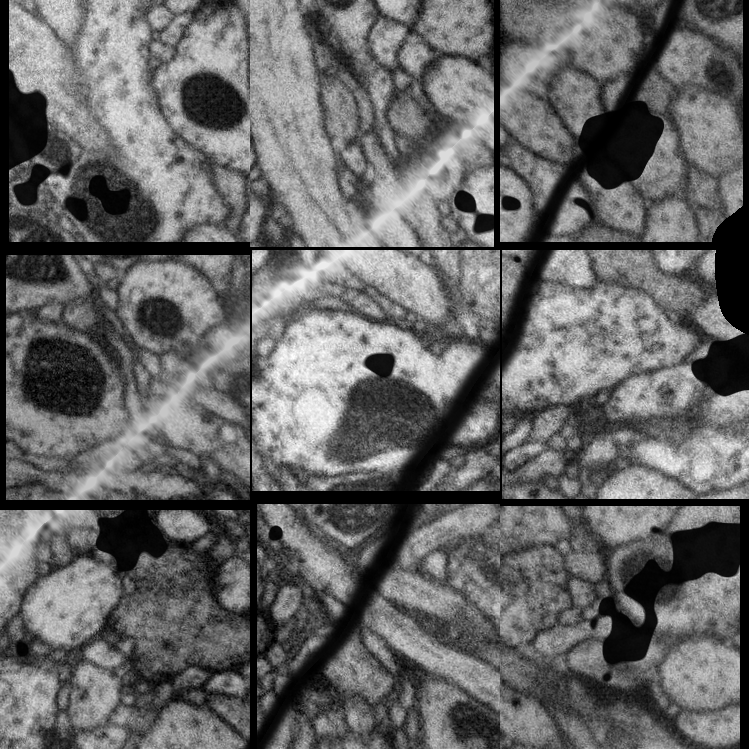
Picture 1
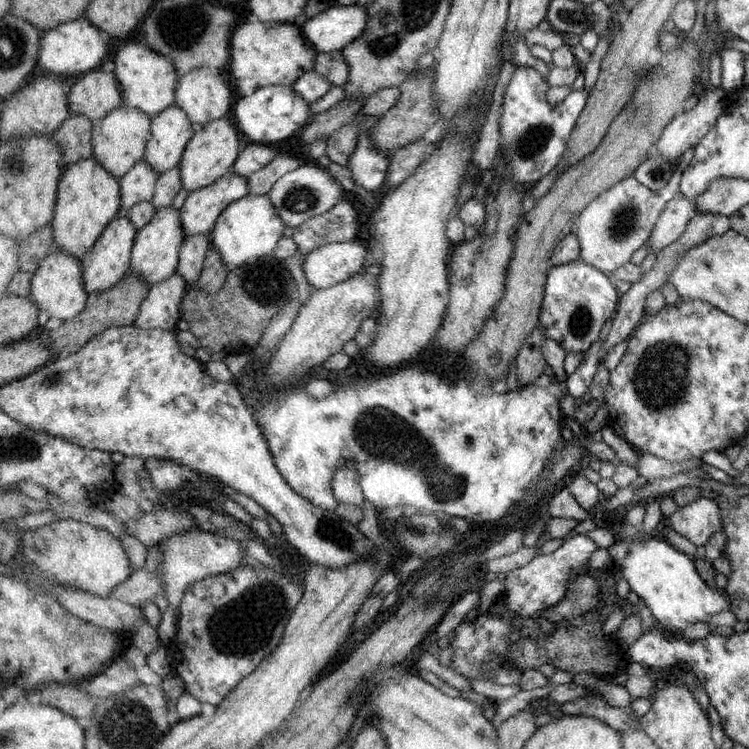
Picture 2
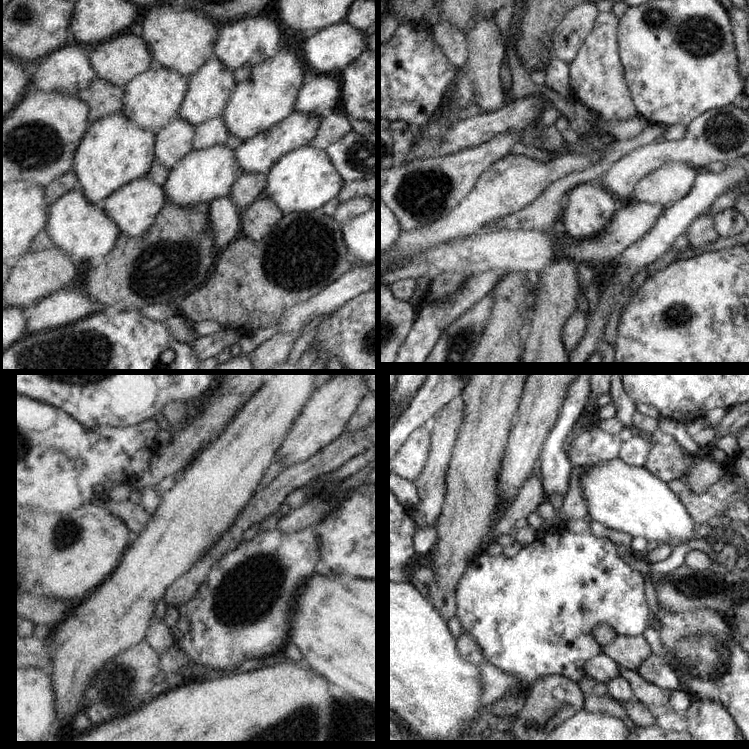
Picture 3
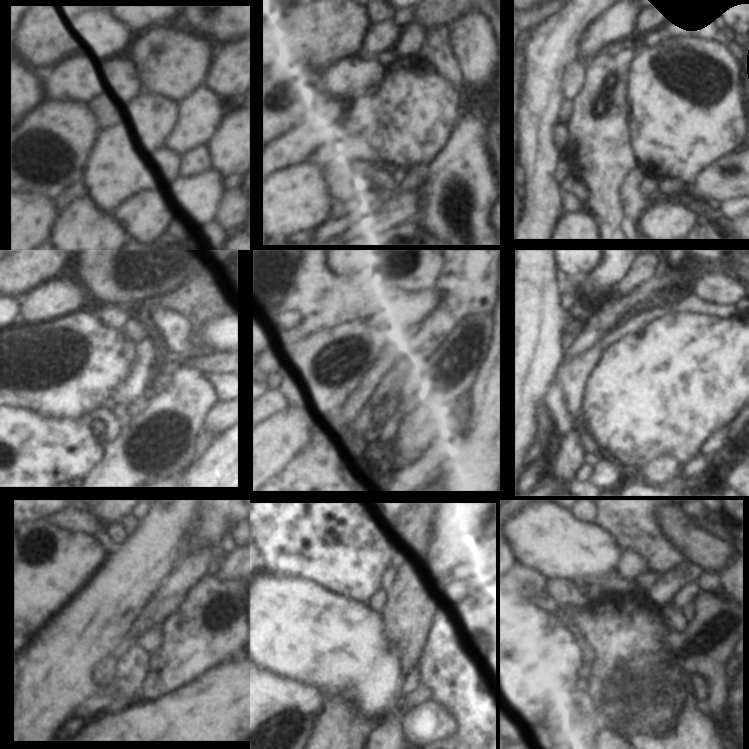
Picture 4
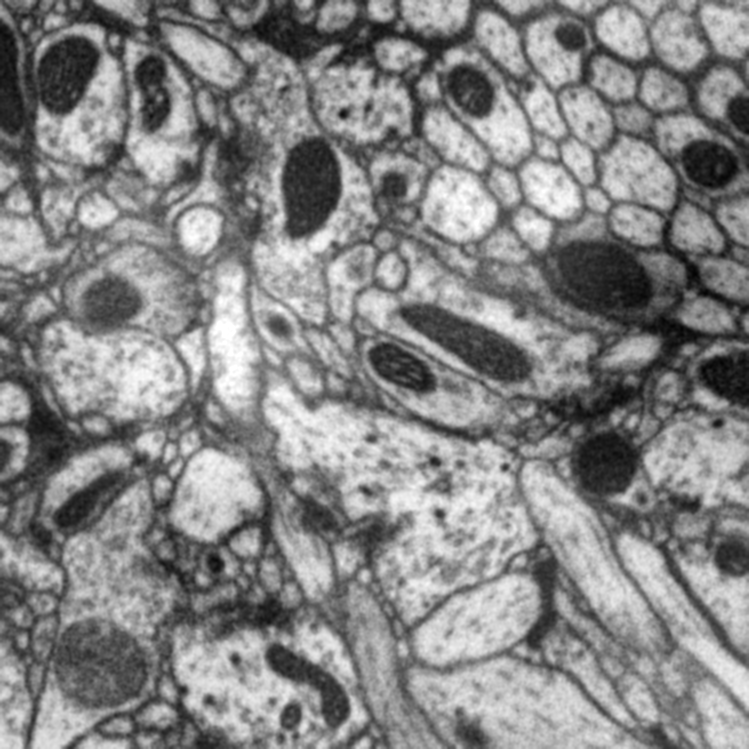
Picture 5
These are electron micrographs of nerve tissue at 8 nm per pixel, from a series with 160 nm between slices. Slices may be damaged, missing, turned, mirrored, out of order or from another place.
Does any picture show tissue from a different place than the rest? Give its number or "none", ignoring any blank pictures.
none

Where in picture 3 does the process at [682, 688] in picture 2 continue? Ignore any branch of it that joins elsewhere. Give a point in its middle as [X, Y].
[713, 730]

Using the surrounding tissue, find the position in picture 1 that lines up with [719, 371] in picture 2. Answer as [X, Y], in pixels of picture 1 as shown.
[11, 367]

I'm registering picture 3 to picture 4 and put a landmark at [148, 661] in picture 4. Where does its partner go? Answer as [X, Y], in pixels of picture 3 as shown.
[165, 651]

